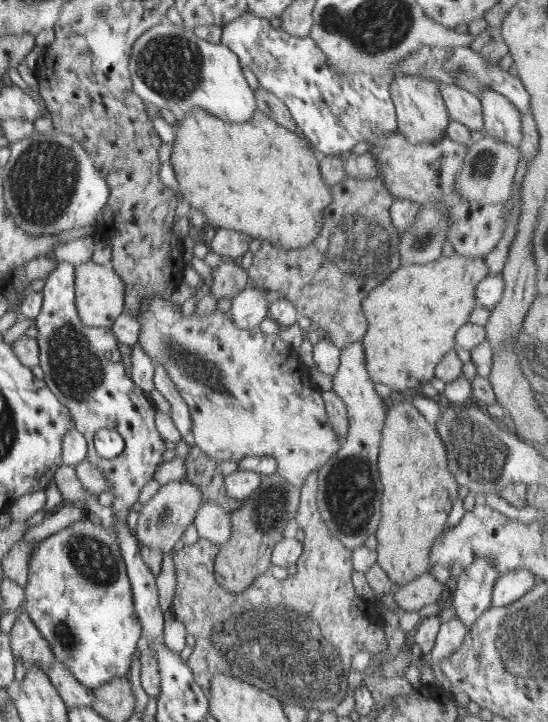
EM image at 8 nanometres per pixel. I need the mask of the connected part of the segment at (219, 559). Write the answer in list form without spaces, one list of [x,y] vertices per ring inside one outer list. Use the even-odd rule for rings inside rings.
[[[277,473],[263,476],[258,489],[244,502],[240,502],[238,510],[230,512],[231,537],[226,544],[219,545],[213,566],[218,586],[232,593],[242,593],[258,574],[268,571],[274,545],[298,514],[300,490]]]

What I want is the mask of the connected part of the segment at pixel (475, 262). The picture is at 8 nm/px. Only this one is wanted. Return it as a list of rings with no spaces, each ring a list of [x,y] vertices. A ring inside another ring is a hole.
[[[455,253],[426,264],[402,264],[382,284],[371,290],[362,301],[363,312],[369,322],[362,341],[370,378],[375,383],[386,384],[393,392],[419,388],[432,379],[442,357],[456,348],[457,330],[470,322],[470,314],[478,305],[475,286],[487,277],[488,272],[488,265],[483,257],[470,258]],[[374,296],[382,296],[384,300],[380,298],[378,312],[370,314],[370,302]]]

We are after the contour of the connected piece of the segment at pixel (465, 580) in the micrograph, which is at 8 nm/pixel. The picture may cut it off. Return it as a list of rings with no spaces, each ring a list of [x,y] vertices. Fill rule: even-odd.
[[[490,557],[472,561],[458,575],[451,607],[454,607],[456,618],[467,626],[467,630],[492,605],[494,584],[499,575],[495,562]]]

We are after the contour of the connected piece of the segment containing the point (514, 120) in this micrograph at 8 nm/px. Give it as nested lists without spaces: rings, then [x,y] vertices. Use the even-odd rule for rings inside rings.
[[[484,89],[478,97],[482,104],[484,133],[519,146],[523,137],[521,114],[516,106],[502,94],[492,89]]]

